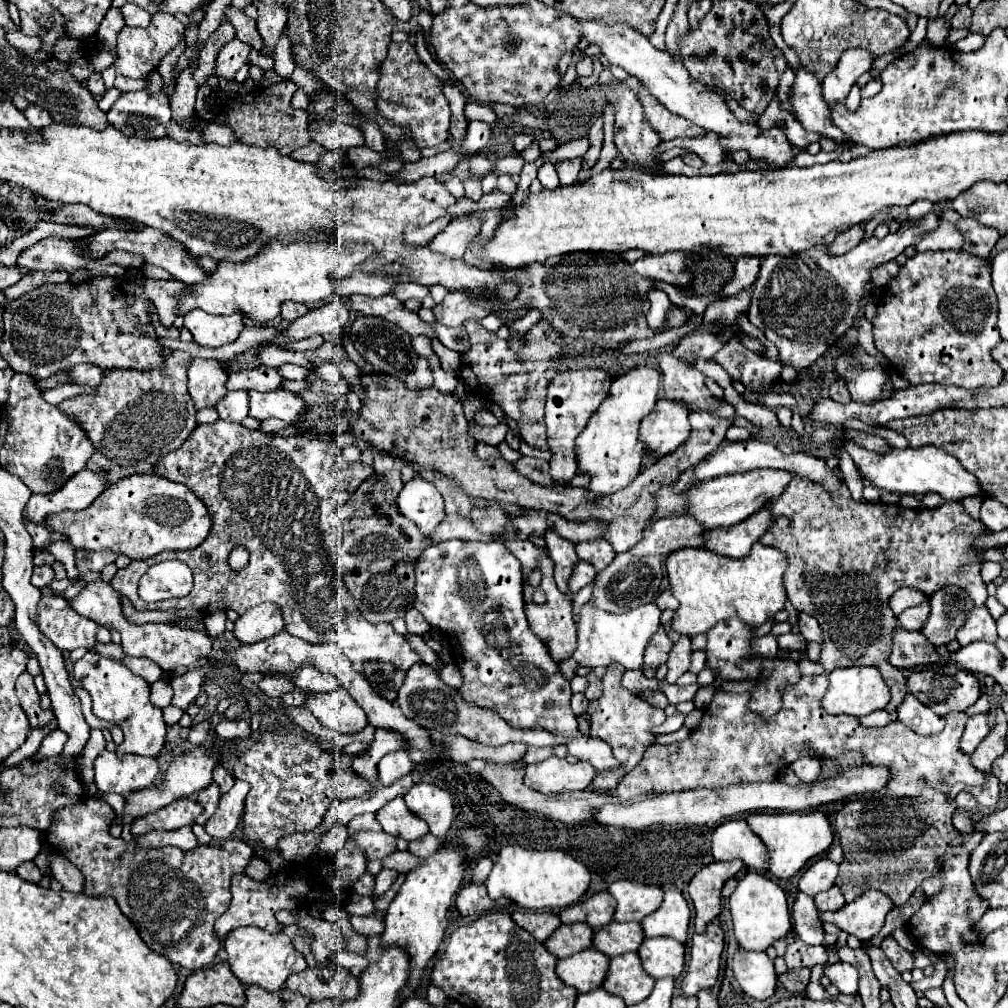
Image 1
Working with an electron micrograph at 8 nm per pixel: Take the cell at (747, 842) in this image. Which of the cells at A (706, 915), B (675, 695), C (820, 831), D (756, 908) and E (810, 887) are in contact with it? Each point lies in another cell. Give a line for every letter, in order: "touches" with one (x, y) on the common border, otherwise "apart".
A: touches (732, 860)
B: apart
C: touches (761, 840)
D: touches (755, 870)
E: apart

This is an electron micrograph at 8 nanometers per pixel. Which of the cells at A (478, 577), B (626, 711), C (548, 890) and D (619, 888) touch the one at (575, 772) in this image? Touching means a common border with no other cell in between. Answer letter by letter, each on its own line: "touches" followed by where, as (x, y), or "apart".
A: touches (589, 764)
B: touches (592, 780)
C: apart
D: apart

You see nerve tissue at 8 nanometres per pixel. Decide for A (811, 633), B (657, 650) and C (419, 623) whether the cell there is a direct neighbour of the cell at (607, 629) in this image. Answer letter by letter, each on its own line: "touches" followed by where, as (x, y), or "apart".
A: apart
B: touches (647, 645)
C: apart

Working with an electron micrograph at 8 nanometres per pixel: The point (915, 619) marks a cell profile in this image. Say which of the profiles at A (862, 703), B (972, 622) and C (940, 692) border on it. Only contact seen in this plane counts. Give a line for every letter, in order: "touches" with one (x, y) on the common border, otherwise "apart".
A: apart
B: apart
C: apart

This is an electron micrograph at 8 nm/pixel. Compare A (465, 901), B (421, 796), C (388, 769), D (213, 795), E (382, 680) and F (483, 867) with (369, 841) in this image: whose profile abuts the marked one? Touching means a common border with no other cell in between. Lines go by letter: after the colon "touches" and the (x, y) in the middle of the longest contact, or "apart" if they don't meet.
A: apart
B: apart
C: apart
D: apart
E: apart
F: apart

